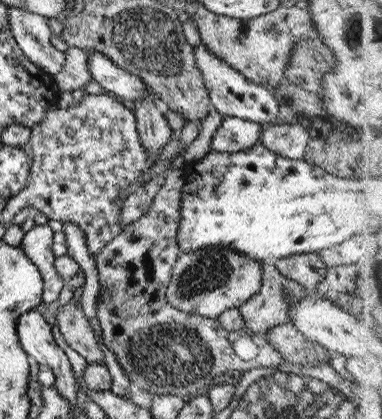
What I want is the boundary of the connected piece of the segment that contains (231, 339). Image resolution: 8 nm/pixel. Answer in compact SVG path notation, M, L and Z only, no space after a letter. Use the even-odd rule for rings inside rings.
M172 159L158 160L148 169L151 175L154 173L159 176L163 172L166 173L164 183L154 195L148 211L138 220L121 228L121 231L96 255L95 268L98 273L99 293L97 293L95 316L100 326L101 343L114 354L119 368L125 372L132 385L141 391L146 391L149 395L171 394L186 403L199 394L206 395L224 372L234 370L243 372L260 367L271 367L282 362L283 358L271 347L262 332L255 334L245 328L224 330L217 319L188 314L176 310L166 302L165 290L170 280L171 270L177 259L176 256L182 253L179 248L176 248L175 234L179 221L183 171L182 167L168 169Z

